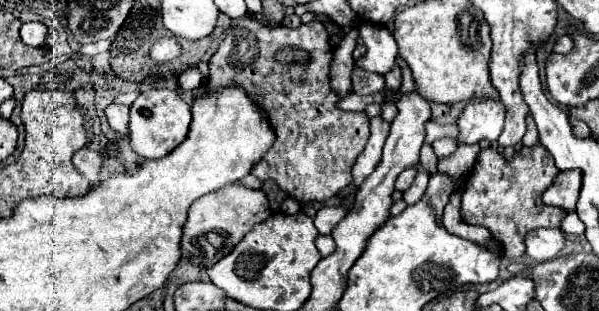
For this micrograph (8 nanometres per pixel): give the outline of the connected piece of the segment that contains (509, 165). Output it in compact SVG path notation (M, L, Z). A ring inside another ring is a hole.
M524 146L512 160L504 160L496 150L486 148L484 154L494 154L494 168L482 168L482 152L478 154L474 168L464 184L460 214L466 224L486 226L492 238L502 246L502 256L518 260L524 256L524 236L536 228L560 226L566 210L552 208L542 202L542 192L552 184L558 174L552 156L544 146Z

